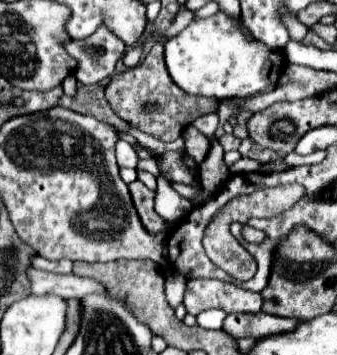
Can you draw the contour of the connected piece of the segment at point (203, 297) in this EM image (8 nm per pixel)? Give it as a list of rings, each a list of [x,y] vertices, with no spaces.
[[[189,280],[183,304],[189,314],[199,314],[209,308],[221,308],[227,314],[259,312],[263,298],[257,292],[237,288],[223,280]]]

